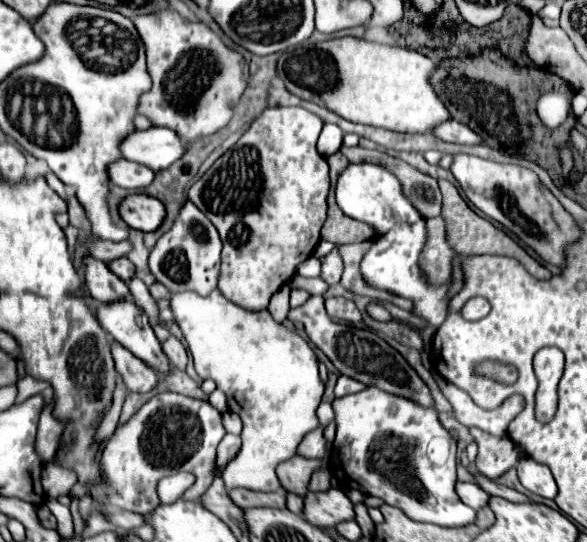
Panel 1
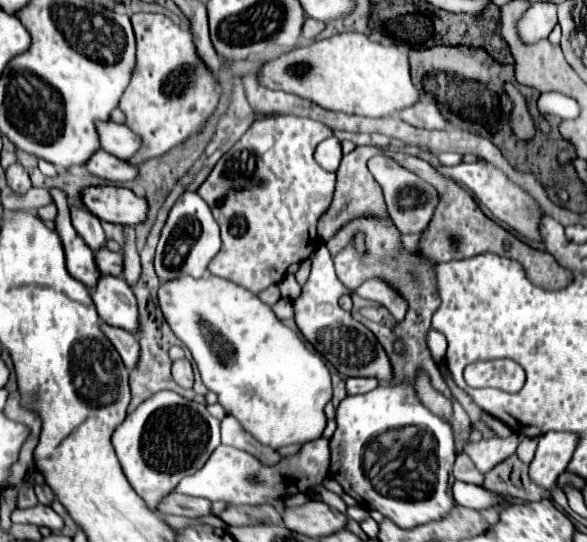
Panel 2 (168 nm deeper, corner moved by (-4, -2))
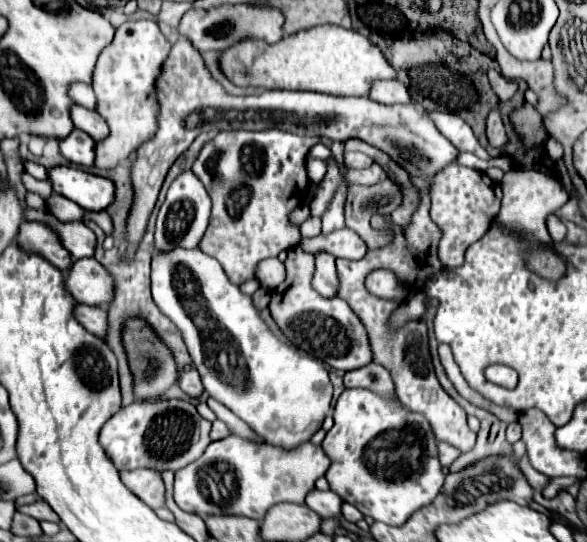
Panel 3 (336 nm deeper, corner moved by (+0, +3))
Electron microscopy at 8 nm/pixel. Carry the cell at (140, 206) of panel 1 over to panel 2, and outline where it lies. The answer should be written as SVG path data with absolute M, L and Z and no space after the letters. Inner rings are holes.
M86 187L82 191L84 207L96 215L100 221L120 223L120 225L138 225L146 219L146 199L134 195L126 187Z

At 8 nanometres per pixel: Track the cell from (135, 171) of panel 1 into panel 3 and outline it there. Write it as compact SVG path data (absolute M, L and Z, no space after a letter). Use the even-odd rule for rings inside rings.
M74 130L64 142L60 142L62 156L78 166L94 166L96 160L96 142L82 130Z

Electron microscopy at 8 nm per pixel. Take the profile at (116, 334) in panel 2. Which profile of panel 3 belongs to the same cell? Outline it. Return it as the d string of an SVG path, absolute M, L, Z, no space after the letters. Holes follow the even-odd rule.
M78 304L76 306L76 318L82 322L82 326L100 336L100 338L106 338L108 336L108 312L104 308L94 308L94 306L84 306L84 304Z

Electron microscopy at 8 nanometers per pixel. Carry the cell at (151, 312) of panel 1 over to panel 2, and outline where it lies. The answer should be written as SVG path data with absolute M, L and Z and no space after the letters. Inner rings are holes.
M124 225L124 245L122 245L122 259L124 259L124 269L122 277L128 281L128 285L134 285L140 277L140 257L134 247L134 229Z

